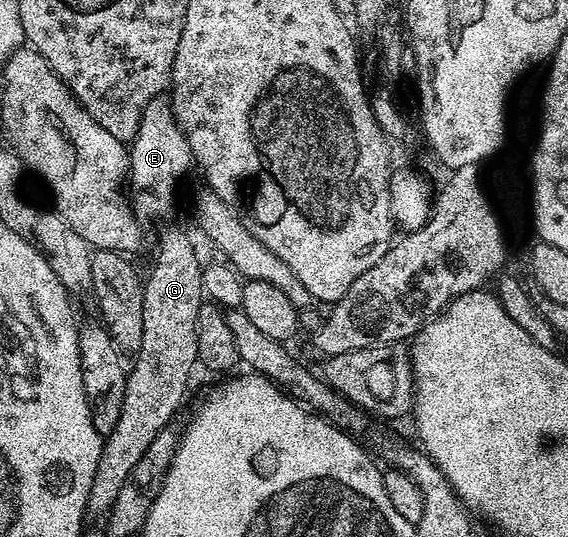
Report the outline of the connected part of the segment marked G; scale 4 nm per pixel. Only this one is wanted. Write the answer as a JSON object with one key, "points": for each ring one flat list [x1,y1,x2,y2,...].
{"points":[[166,229,159,235,158,254,146,277,150,287,143,291,143,342,128,369,120,420,102,442,96,479,91,480,91,514,109,514,116,495,120,495,120,487,124,487,124,479,144,459,144,451,152,447,158,432,173,422,170,420,174,412,186,397,190,372,199,364,196,319,204,304,202,271,193,243,180,230]]}

